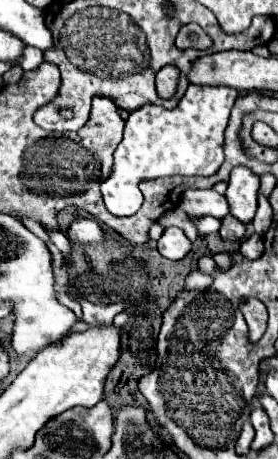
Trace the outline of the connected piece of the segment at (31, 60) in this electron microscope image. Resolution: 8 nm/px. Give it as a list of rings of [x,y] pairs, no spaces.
[[[23,48],[23,54],[21,58],[17,60],[17,64],[23,68],[23,72],[29,72],[29,70],[35,70],[39,64],[43,62],[43,52],[37,50],[37,48]]]

